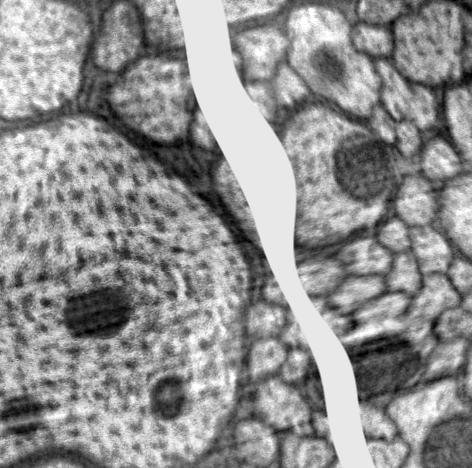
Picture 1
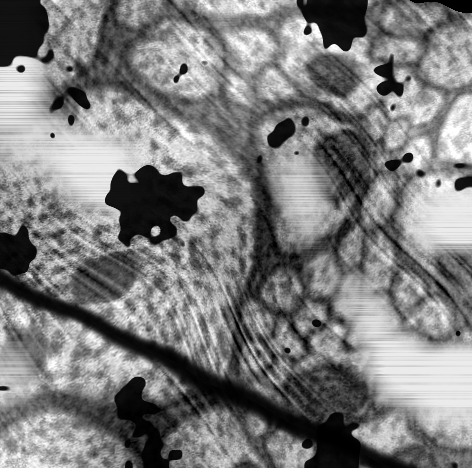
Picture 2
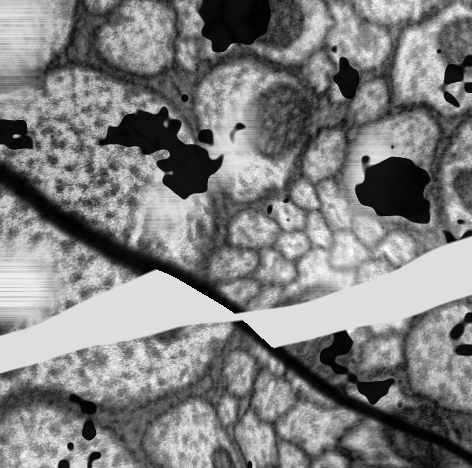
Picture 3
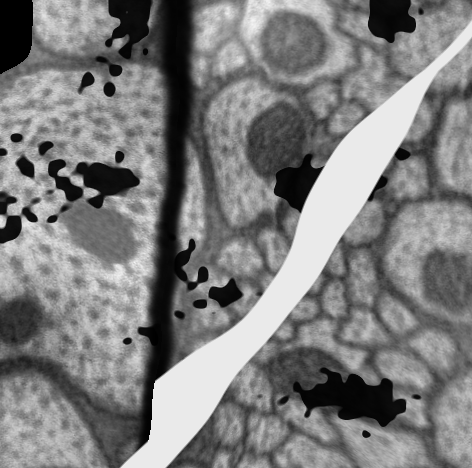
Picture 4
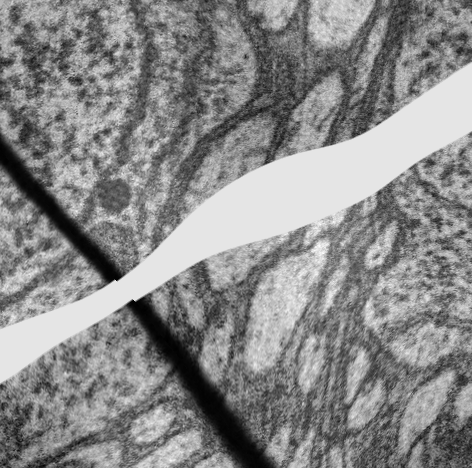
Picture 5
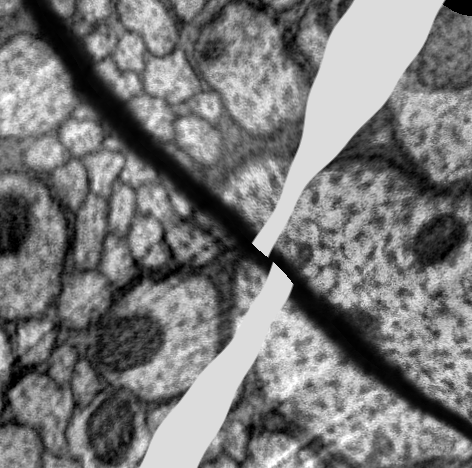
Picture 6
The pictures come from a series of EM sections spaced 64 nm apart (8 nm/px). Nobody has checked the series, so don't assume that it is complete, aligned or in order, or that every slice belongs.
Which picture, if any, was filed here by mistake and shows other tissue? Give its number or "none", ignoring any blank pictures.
5

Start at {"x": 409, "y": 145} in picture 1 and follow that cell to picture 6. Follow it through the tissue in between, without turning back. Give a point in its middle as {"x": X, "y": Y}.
{"x": 64, "y": 358}

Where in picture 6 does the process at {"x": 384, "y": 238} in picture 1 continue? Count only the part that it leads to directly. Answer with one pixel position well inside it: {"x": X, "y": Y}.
{"x": 115, "y": 262}

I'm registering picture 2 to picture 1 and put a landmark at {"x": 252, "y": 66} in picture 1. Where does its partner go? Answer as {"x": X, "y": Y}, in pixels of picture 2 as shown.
{"x": 235, "y": 60}

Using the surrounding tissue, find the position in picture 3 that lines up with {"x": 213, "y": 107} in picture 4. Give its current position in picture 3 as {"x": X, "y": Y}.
{"x": 205, "y": 87}

